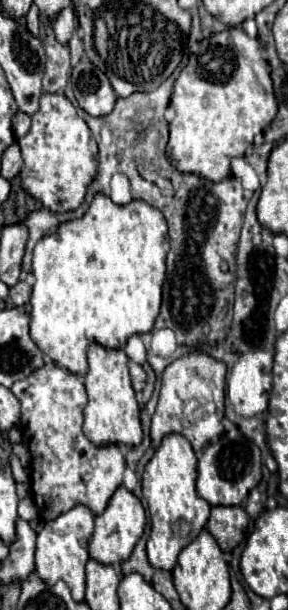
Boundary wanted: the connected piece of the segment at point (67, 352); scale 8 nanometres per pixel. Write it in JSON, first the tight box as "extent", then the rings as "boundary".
{"extent":[31,194,169,374],"boundary":[[[97,194],[83,218],[61,224],[55,234],[41,238],[41,242],[37,242],[37,246],[33,250],[33,276],[35,276],[35,286],[33,286],[33,294],[31,294],[31,338],[33,338],[33,342],[37,342],[37,346],[41,346],[41,350],[57,366],[69,370],[71,374],[87,374],[87,348],[89,348],[91,342],[97,342],[97,344],[111,348],[111,350],[117,350],[117,348],[123,348],[133,334],[151,332],[155,318],[159,316],[159,306],[161,306],[161,284],[163,284],[163,278],[165,278],[165,256],[167,256],[167,252],[169,252],[167,224],[165,224],[163,214],[157,208],[149,206],[143,200],[133,200],[127,206],[117,206],[117,204],[111,202],[111,198]]]}

